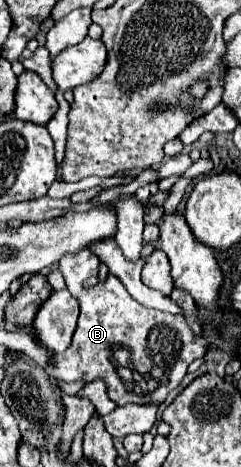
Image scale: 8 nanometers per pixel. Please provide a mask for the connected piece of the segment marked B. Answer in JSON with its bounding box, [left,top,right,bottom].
[47,249,209,405]

